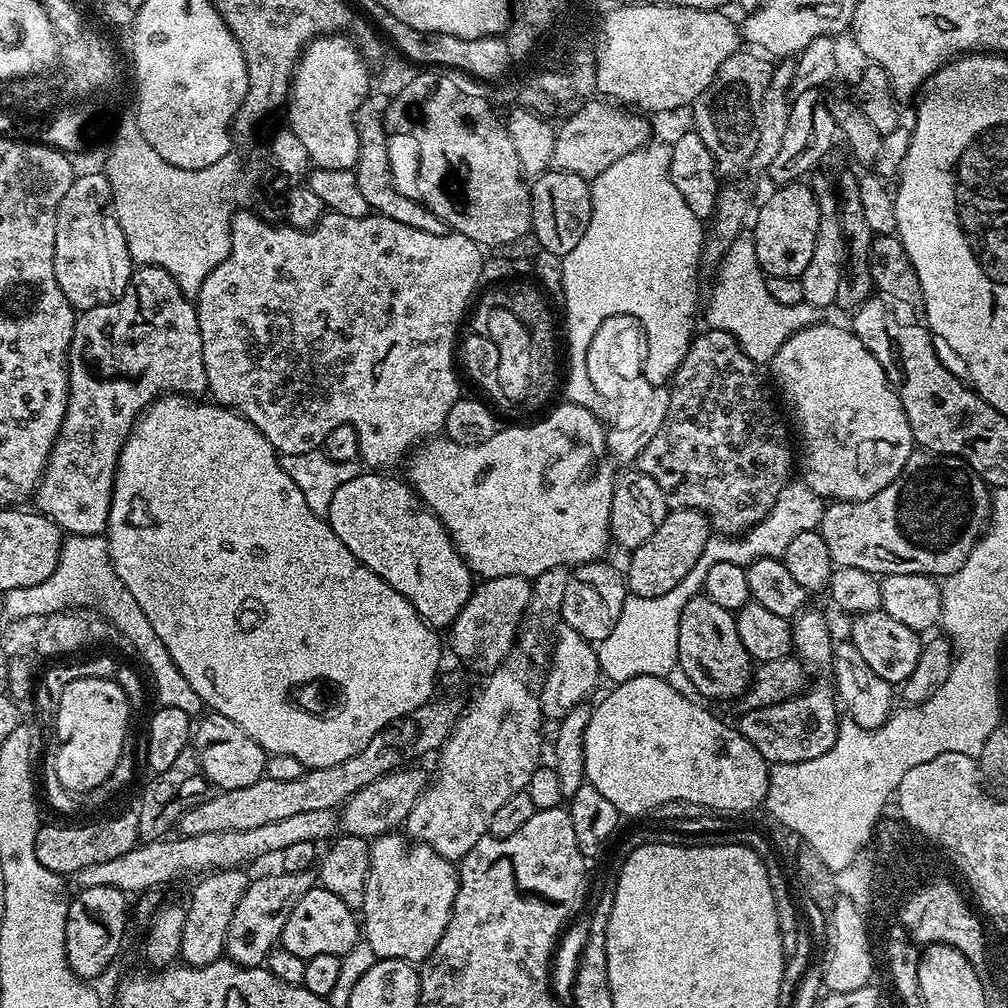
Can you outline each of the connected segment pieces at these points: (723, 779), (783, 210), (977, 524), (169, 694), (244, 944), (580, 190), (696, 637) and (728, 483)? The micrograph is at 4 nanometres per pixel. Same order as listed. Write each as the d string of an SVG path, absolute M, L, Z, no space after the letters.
M639 676L638 678L630 678L626 682L615 685L611 690L612 693L605 698L599 705L593 707L592 717L589 725L586 726L585 732L585 781L594 786L594 790L600 793L614 805L614 810L618 810L621 817L628 816L644 816L655 813L656 808L662 806L663 803L681 800L688 803L701 803L702 806L715 812L748 812L751 808L756 808L765 803L768 799L768 774L770 765L767 760L762 758L762 754L758 754L758 750L754 750L754 746L739 730L739 727L727 724L724 720L719 720L716 716L711 716L706 709L700 704L695 704L688 696L683 696L678 689L662 676Z
M804 182L779 185L772 190L776 192L765 198L764 205L757 212L755 209L756 225L750 229L750 235L765 277L798 278L806 270L810 257L814 255L814 242L818 242L820 207L815 191L806 185Z
M914 450L910 454L906 466L902 466L898 478L894 478L894 482L890 482L886 486L886 490L878 490L878 494L874 494L874 498L869 500L838 500L829 503L824 509L818 530L822 534L822 538L826 538L826 547L830 550L830 558L835 567L854 566L857 570L875 572L877 577L880 578L890 574L922 574L923 576L931 576L933 578L947 578L953 576L960 569L962 562L966 562L966 558L972 553L981 536L984 535L991 514L992 492L990 491L990 486L965 460L957 456L943 456L937 452Z
M69 535L60 549L58 566L54 566L54 574L50 574L46 582L38 582L38 586L15 588L3 593L2 599L6 617L13 620L28 615L43 617L49 610L56 610L61 606L65 609L99 610L109 623L116 626L121 637L125 641L128 639L136 647L137 654L152 671L152 676L156 679L156 696L160 699L159 703L166 708L183 710L187 716L193 718L201 715L202 705L198 694L194 694L194 686L186 682L182 670L178 670L174 658L170 658L170 650L166 650L162 638L154 634L154 626L150 626L146 614L142 614L142 606L138 606L134 594L130 594L130 590L126 590L126 586L118 578L108 553L108 541L103 535Z
M276 870L273 876L260 876L249 883L248 888L242 894L238 906L234 910L234 918L230 918L230 930L226 930L226 942L224 950L227 959L233 960L236 965L242 968L259 968L267 961L272 949L280 944L280 935L286 926L286 918L298 906L302 894L306 894L311 888L317 887L318 876L315 871L306 872L286 872Z
M549 170L531 181L532 232L538 238L541 249L563 257L578 246L586 226L590 226L592 213L592 190L589 181L578 174Z
M703 594L690 598L690 602L682 606L682 618L678 618L676 662L685 678L712 700L743 697L752 682L754 661L746 646L742 646L742 638L738 638L735 615L718 606L718 602L710 602Z
M726 330L703 331L693 335L686 358L670 381L670 406L664 425L640 452L638 468L662 486L669 509L693 508L708 517L717 533L739 534L764 521L774 502L778 502L778 494L793 479L794 444L788 441L789 425L786 420L784 425L775 412L776 404L757 364Z

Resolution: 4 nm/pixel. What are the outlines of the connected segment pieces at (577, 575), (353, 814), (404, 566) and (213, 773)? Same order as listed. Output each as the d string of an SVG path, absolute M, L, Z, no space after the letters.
M603 559L591 560L588 564L577 564L568 573L566 595L560 603L559 619L567 627L572 628L589 642L599 642L614 630L614 622L618 622L618 614L622 614L622 606L630 593L626 587L625 577L616 568L604 564Z
M406 766L401 770L388 772L382 778L370 782L370 786L362 786L362 790L358 790L358 794L351 796L339 809L339 831L345 836L375 838L399 829L407 820L410 810L414 810L414 802L418 802L429 783L429 773L419 772L416 766Z
M364 470L358 478L350 478L344 483L330 502L326 517L328 525L342 538L346 550L361 560L378 578L382 578L402 594L418 610L418 614L431 628L451 629L458 614L466 606L474 587L474 573L468 569L468 563L458 554L440 519L432 509L424 505L423 500L412 491L411 484L403 479L395 480L392 474L381 474L376 470Z
M217 712L206 716L195 725L194 747L200 770L208 779L209 785L213 789L229 792L230 790L242 790L242 786L254 786L254 782L265 779L264 767L268 756L264 748L258 746L258 742L254 742L254 738L246 734L246 730L234 726L230 718Z

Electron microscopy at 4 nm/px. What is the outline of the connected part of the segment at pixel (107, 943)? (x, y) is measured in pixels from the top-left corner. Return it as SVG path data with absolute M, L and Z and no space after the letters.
M90 886L89 888L80 888L76 897L68 900L68 921L66 922L66 954L68 955L68 965L72 967L74 975L80 979L89 982L95 981L95 976L100 976L112 963L116 960L116 955L120 952L120 943L124 940L124 927L128 924L128 900L129 897L122 890L118 890L114 886Z

